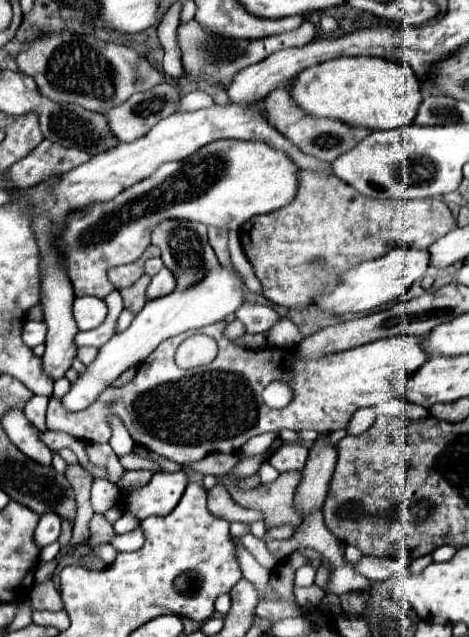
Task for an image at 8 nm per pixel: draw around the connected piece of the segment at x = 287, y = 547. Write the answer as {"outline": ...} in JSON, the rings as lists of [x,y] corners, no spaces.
{"outline":[[[314,510],[310,518],[304,518],[304,522],[298,526],[292,538],[288,540],[268,540],[268,548],[272,550],[274,556],[286,558],[298,548],[312,548],[320,552],[330,566],[346,566],[350,564],[344,556],[344,544],[338,540],[324,524],[324,514],[322,510]]]}

